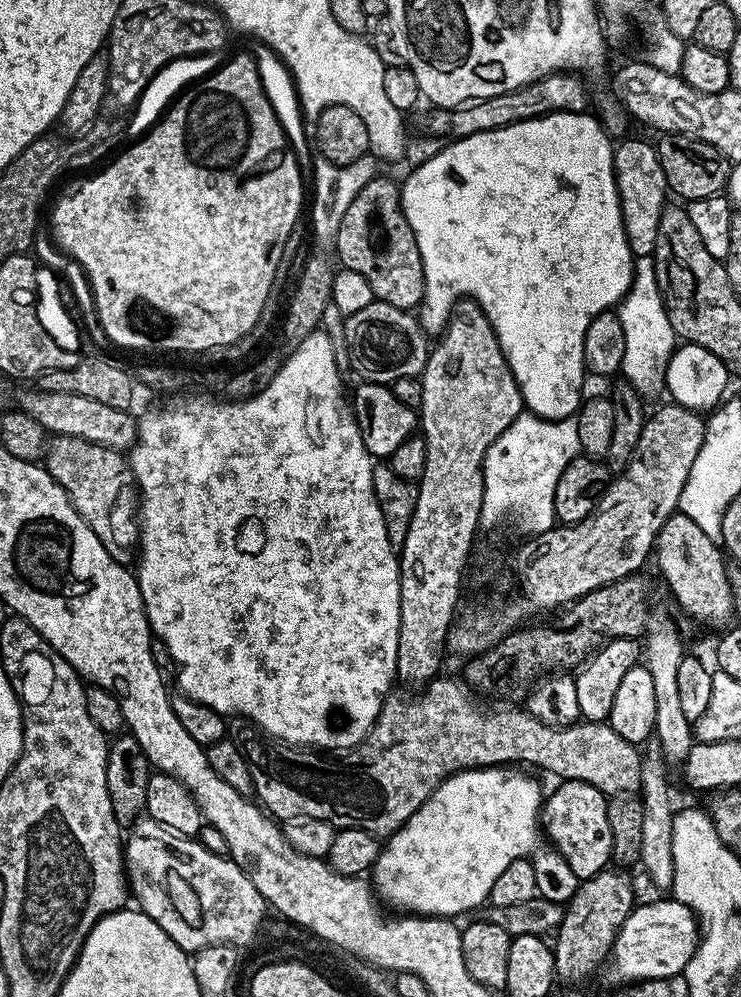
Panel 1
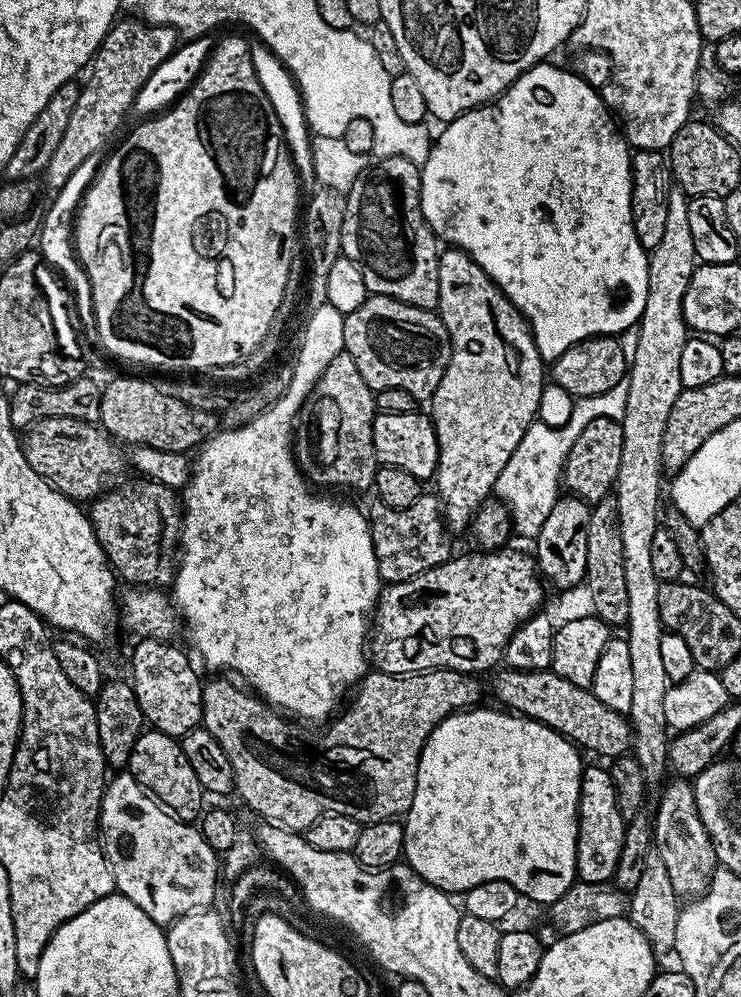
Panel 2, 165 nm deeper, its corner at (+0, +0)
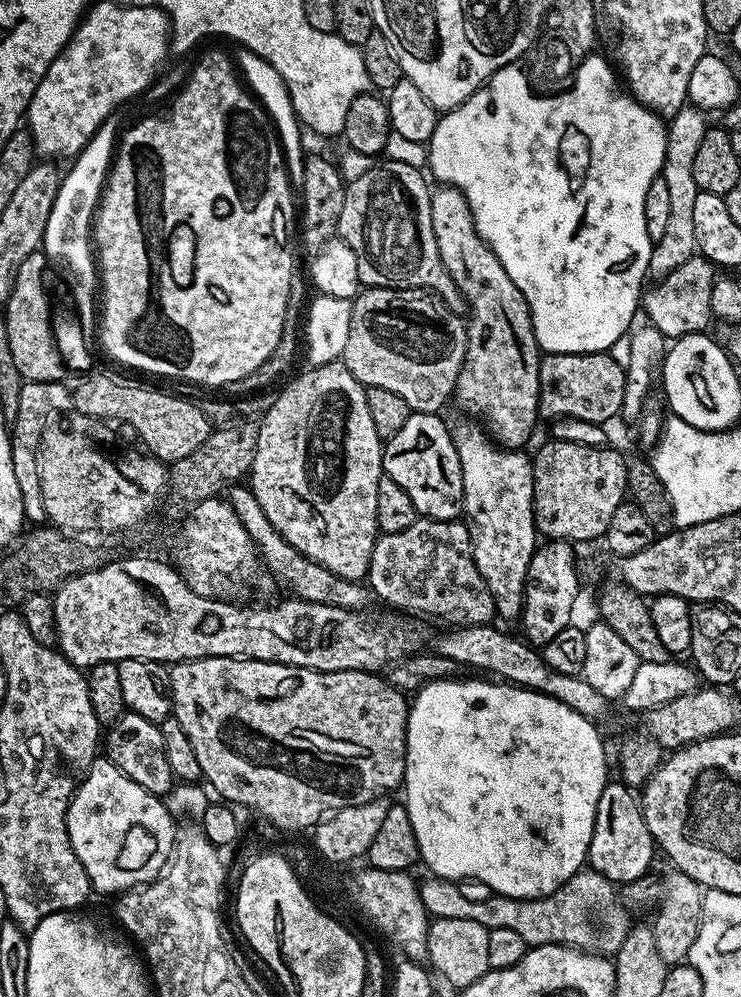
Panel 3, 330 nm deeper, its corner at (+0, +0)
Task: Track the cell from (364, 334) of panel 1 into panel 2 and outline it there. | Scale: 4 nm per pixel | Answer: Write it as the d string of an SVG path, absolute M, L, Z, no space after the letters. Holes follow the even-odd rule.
M369 295L358 310L347 313L344 317L345 344L344 351L354 358L354 366L358 366L358 374L372 388L373 393L382 390L406 390L414 394L417 402L431 401L434 390L438 390L438 382L442 382L442 374L448 372L448 363L452 347L446 326L435 311L410 306L401 300L389 296Z

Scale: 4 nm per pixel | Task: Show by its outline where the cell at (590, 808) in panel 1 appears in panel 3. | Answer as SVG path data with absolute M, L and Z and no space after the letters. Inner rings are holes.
M610 782L598 798L594 834L590 838L587 863L617 886L649 875L652 859L658 856L656 841L644 821L644 810L637 793L623 782Z

